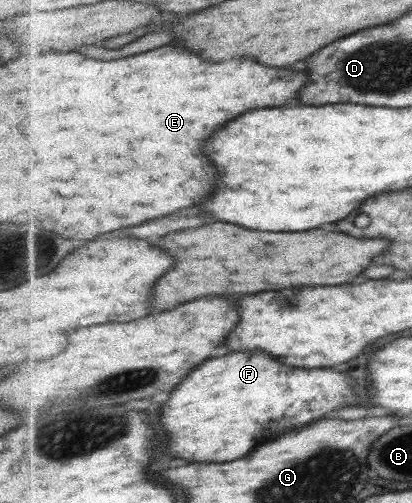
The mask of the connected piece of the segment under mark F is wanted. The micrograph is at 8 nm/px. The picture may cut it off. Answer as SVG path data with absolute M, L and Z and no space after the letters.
M240 351L206 361L192 375L188 375L166 403L162 425L170 435L168 453L188 461L226 463L246 457L260 445L260 441L272 439L274 435L282 435L292 429L302 429L312 421L328 417L332 411L338 413L354 405L360 405L360 395L356 391L356 381L346 373L332 369L288 367L264 351Z

